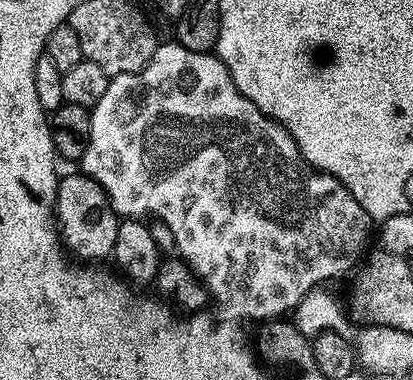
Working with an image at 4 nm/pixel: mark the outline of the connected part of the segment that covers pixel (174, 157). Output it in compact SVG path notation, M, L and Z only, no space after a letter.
M176 42L158 43L154 56L137 73L123 73L110 79L107 94L103 94L103 98L99 98L97 105L91 109L89 145L79 162L79 168L107 193L109 205L118 217L140 221L152 218L166 225L174 235L176 255L188 264L189 269L204 285L212 303L214 300L221 307L222 314L234 316L237 320L266 322L292 313L308 292L329 282L325 280L333 280L344 272L352 273L362 263L371 244L371 233L375 228L367 210L363 210L363 206L355 202L355 196L347 190L347 186L343 186L343 182L339 182L334 176L310 168L301 157L301 151L297 149L297 143L289 132L276 120L265 116L263 110L259 110L259 106L251 102L251 98L247 98L238 90L227 66L219 57L208 52L187 50Z

